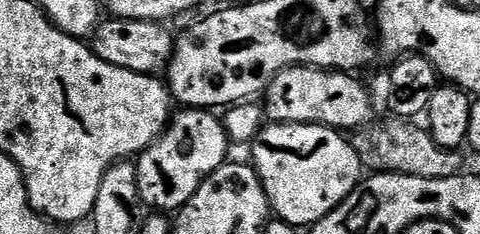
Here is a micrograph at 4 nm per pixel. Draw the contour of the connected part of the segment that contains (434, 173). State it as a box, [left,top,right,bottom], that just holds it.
[352,122,464,179]

